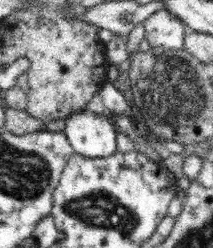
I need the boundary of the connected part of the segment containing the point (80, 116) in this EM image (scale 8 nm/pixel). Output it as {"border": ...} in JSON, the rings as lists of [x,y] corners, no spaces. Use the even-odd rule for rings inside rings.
{"border":[[[87,109],[71,112],[64,128],[75,154],[88,158],[109,157],[117,153],[117,131],[111,120]]]}

